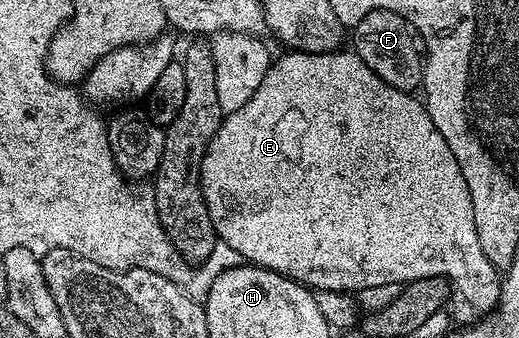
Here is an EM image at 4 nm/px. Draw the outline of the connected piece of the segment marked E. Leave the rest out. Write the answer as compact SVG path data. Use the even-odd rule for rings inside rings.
M348 49L335 50L332 54L285 52L278 62L276 59L270 65L255 96L251 96L243 108L222 117L221 127L209 141L203 156L201 191L218 239L235 248L235 252L239 252L246 263L279 272L314 292L330 290L336 294L356 295L363 288L379 288L379 284L404 286L424 278L446 278L452 289L456 293L458 290L475 309L485 312L496 310L501 300L502 275L481 247L471 192L467 192L467 180L463 180L459 160L455 160L447 140L443 140L443 132L435 128L435 120L431 120L424 101L420 97L413 97L417 96L399 88L391 88L391 84L379 80L379 76L375 76L375 72L363 64L361 57Z

